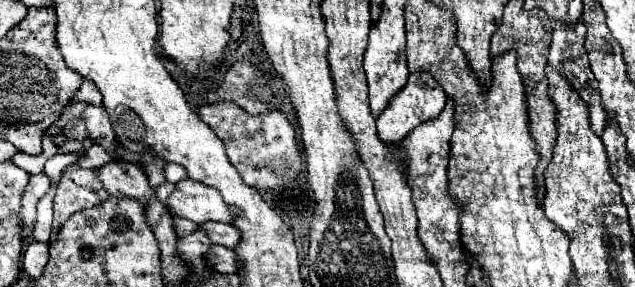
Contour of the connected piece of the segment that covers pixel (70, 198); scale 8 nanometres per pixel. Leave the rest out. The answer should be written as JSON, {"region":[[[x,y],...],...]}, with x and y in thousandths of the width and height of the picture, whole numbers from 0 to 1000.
{"region":[[[107,575],[98,596],[98,624],[85,686],[85,777],[79,847],[91,826],[98,777],[120,735],[148,721],[167,700],[173,679],[164,666],[151,589],[129,589],[120,575]]]}

